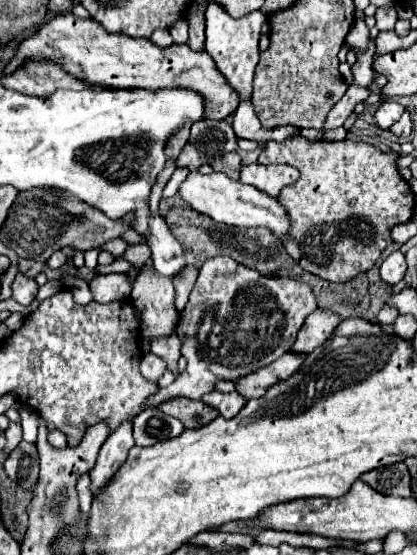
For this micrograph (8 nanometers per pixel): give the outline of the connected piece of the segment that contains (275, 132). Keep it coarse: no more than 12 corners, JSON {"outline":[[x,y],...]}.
{"outline":[[251,98],[233,114],[237,138],[285,142],[299,136],[295,126],[261,126]]}

